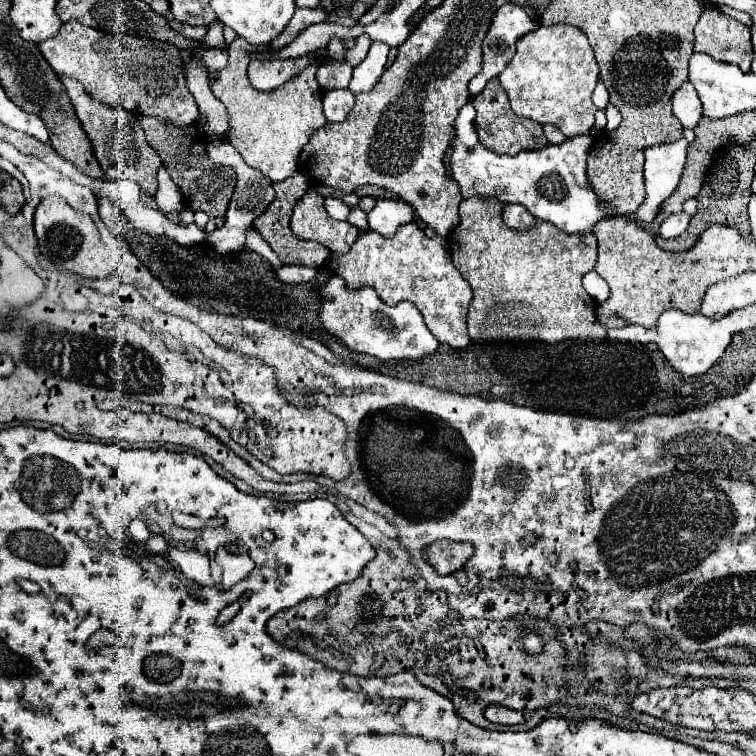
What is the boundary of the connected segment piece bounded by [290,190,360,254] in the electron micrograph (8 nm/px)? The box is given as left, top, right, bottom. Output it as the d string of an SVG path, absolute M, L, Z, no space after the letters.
M308 190L294 206L290 228L298 238L320 242L334 254L346 254L360 234L350 222L332 220L324 210L324 198L314 190Z

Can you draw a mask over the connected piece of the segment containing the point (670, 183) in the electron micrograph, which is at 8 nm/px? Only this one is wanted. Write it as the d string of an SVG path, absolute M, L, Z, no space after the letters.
M684 138L670 144L652 146L646 150L644 165L646 200L632 216L628 216L630 222L642 228L654 222L660 204L679 184L686 163L686 150L688 142Z

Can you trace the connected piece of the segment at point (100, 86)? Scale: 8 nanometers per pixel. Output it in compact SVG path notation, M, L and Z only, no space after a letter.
M70 20L62 24L56 36L44 40L38 44L42 56L48 60L48 64L54 68L56 74L66 74L76 78L84 84L86 92L104 104L110 106L122 106L124 110L136 112L136 114L152 114L160 116L162 120L176 124L176 126L188 126L196 122L198 118L198 106L194 102L194 96L186 88L184 78L184 62L180 56L180 50L168 42L152 40L152 38L138 38L138 36L112 36L104 34L100 30L92 30L88 26L82 26L76 20Z

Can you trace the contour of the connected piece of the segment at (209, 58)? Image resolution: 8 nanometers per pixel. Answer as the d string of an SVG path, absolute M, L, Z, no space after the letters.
M208 50L208 52L204 52L204 62L216 74L228 64L228 54L226 54L226 50Z

